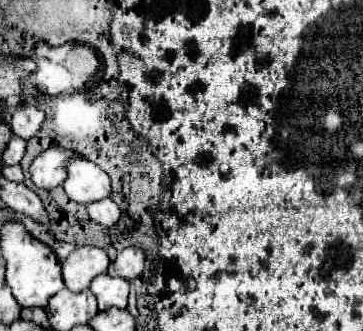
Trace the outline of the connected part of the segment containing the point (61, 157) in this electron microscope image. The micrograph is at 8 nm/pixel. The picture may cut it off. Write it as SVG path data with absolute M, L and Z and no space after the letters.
M49 147L43 153L39 153L31 163L31 181L41 189L53 189L57 185L63 185L65 181L65 165L71 157L69 149L61 147Z

